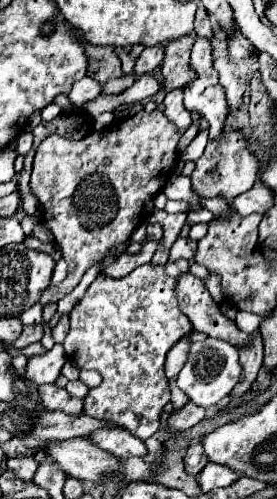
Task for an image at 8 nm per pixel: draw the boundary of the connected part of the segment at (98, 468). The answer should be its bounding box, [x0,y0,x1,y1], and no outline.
[41,439,117,481]

